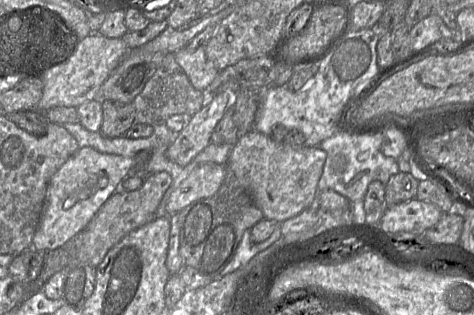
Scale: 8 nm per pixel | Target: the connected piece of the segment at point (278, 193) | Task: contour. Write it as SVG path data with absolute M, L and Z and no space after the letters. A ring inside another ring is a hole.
M251 129L232 146L226 167L246 189L264 218L281 223L313 203L317 207L318 182L325 160L326 152L319 147L291 146Z

